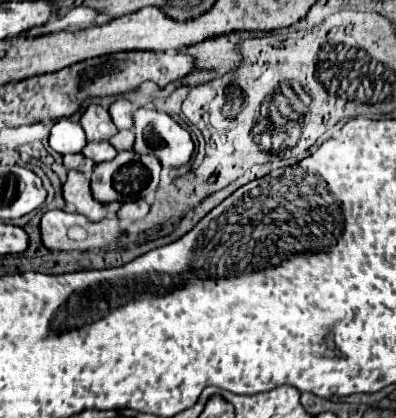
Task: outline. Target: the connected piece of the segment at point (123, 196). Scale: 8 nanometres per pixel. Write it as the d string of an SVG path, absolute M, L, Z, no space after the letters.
M122 151L112 161L100 163L94 167L92 173L92 193L96 201L112 203L112 201L136 201L148 193L154 193L160 183L160 163L156 157L150 155L136 155L134 151Z

